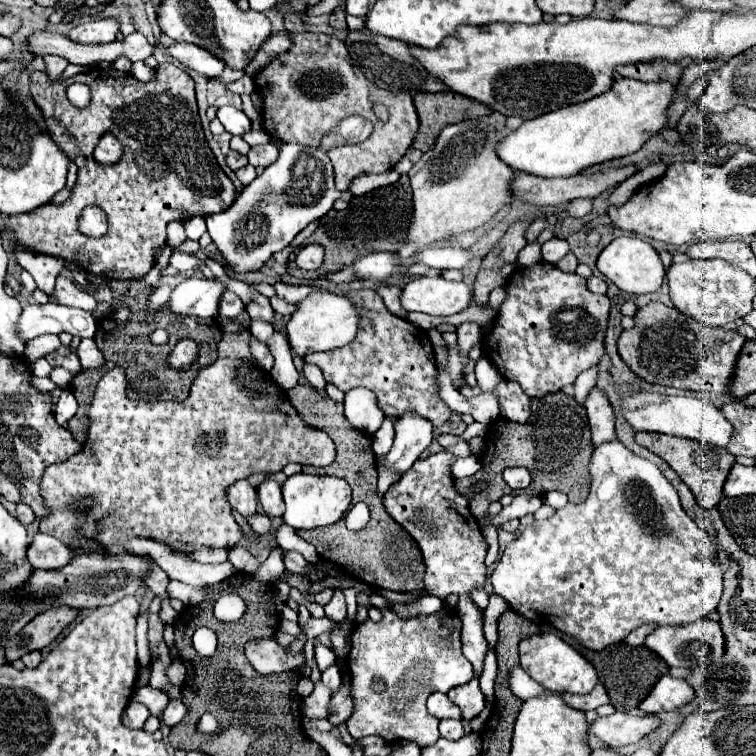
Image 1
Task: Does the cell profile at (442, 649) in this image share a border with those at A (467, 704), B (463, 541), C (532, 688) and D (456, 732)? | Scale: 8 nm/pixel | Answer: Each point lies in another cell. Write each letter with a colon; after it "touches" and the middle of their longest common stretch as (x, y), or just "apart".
A: touches (458, 685)
B: touches (461, 642)
C: apart
D: touches (438, 728)

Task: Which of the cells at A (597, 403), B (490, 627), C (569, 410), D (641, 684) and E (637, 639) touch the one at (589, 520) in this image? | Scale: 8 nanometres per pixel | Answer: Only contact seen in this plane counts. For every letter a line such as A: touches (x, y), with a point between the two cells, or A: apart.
A: touches (604, 442)
B: touches (503, 598)
C: touches (590, 479)
D: touches (606, 646)
E: touches (639, 625)

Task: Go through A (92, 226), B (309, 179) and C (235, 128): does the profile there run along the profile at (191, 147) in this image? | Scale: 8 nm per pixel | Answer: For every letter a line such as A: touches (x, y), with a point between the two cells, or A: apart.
A: touches (89, 235)
B: touches (223, 208)
C: apart

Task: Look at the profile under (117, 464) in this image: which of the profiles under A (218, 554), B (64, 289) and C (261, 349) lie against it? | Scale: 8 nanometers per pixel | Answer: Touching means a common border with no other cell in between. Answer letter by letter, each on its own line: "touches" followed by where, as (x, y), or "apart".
A: touches (201, 547)
B: apart
C: touches (250, 351)

